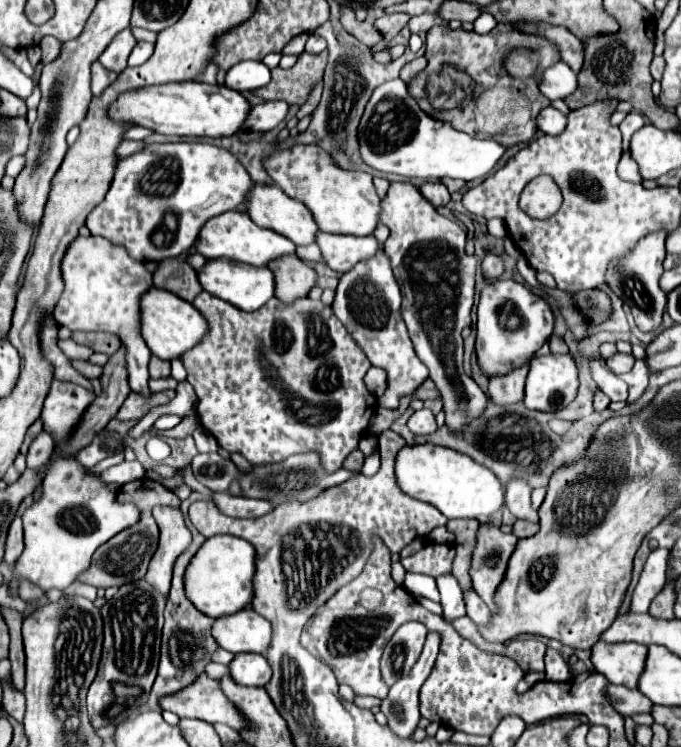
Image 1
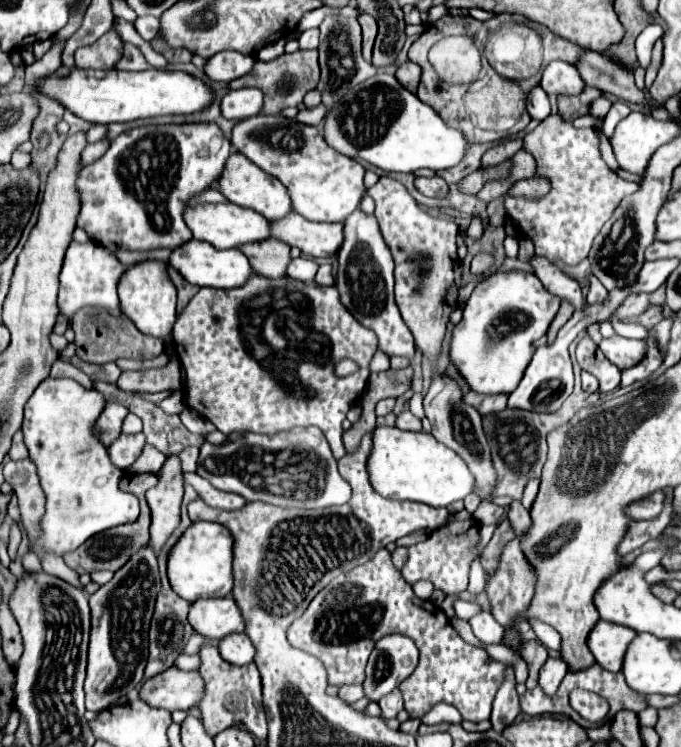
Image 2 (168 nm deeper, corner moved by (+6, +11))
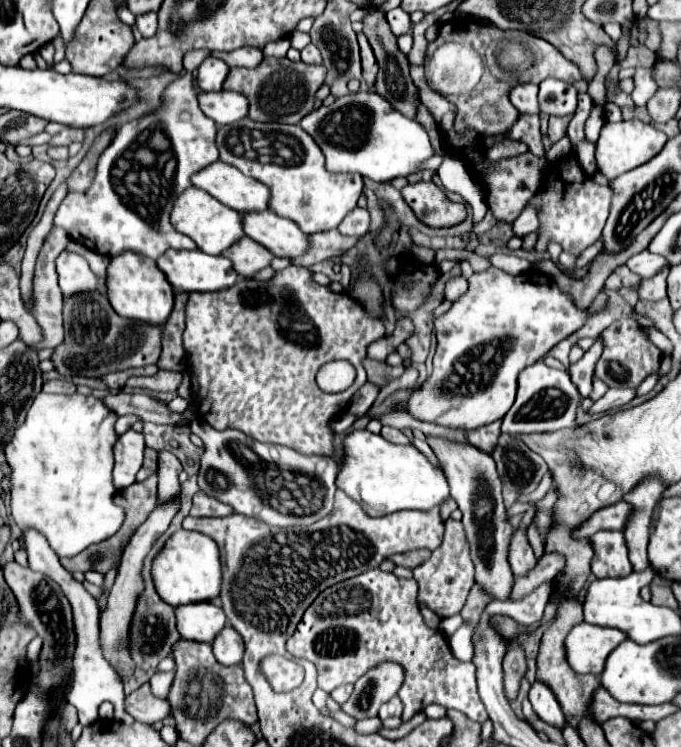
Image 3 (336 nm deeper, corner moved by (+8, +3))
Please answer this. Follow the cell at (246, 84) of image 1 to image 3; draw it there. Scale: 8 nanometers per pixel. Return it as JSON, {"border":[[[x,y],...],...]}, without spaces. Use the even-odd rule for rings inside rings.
{"border":[[[210,56],[198,68],[198,86],[204,92],[218,92],[222,90],[222,84],[228,72],[230,72],[230,66],[224,60]]]}

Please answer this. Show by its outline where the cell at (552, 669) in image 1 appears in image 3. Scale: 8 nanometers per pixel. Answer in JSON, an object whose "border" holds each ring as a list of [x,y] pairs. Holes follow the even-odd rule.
{"border":[[[536,680],[530,688],[530,702],[532,702],[532,708],[534,712],[548,724],[556,726],[562,730],[562,726],[566,724],[564,720],[564,714],[562,714],[562,708],[554,696],[554,692],[540,680]]]}

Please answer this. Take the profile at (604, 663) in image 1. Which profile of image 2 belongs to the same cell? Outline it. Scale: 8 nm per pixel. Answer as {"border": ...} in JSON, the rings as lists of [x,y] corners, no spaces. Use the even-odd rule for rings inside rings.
{"border":[[[598,620],[598,624],[590,630],[586,644],[602,668],[610,672],[620,672],[622,656],[634,636],[636,632],[632,628]]]}

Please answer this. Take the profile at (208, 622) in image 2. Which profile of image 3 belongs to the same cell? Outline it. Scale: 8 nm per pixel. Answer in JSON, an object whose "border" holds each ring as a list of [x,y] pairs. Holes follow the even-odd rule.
{"border":[[[212,602],[186,604],[176,608],[176,628],[184,640],[214,642],[220,630],[226,626],[224,610]]]}

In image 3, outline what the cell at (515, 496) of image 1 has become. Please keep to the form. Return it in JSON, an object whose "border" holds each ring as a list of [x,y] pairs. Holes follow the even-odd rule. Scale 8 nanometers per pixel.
{"border":[[[520,528],[514,532],[512,544],[508,546],[508,562],[514,574],[524,574],[536,564],[536,556],[528,542],[528,536]]]}

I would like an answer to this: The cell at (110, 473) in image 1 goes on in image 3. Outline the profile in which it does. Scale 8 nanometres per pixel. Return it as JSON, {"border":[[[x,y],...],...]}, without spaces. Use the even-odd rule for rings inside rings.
{"border":[[[124,432],[114,446],[114,486],[116,490],[128,488],[136,480],[136,472],[142,466],[144,438],[142,432]]]}

